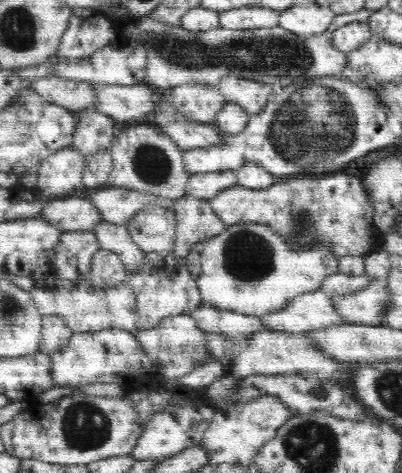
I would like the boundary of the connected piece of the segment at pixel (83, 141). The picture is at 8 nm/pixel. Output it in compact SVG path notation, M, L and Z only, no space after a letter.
M84 109L79 114L72 144L80 154L86 157L94 152L106 150L116 142L114 121L93 109Z

